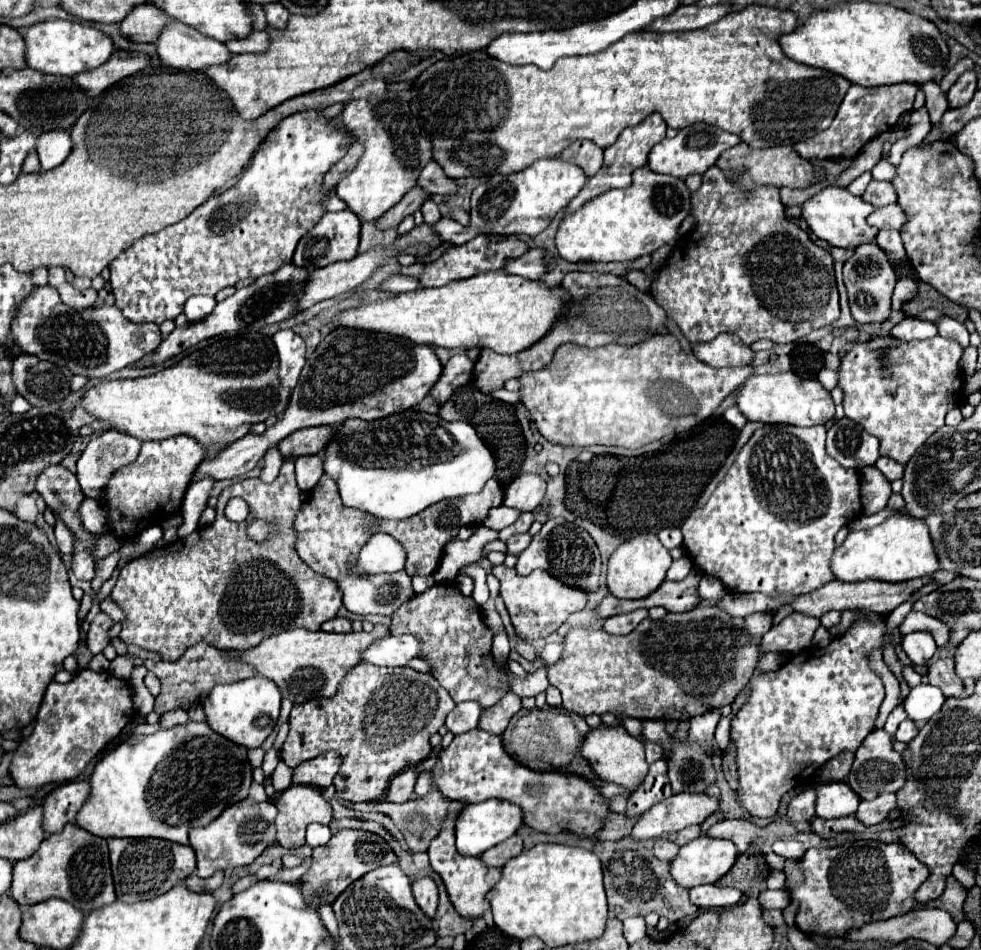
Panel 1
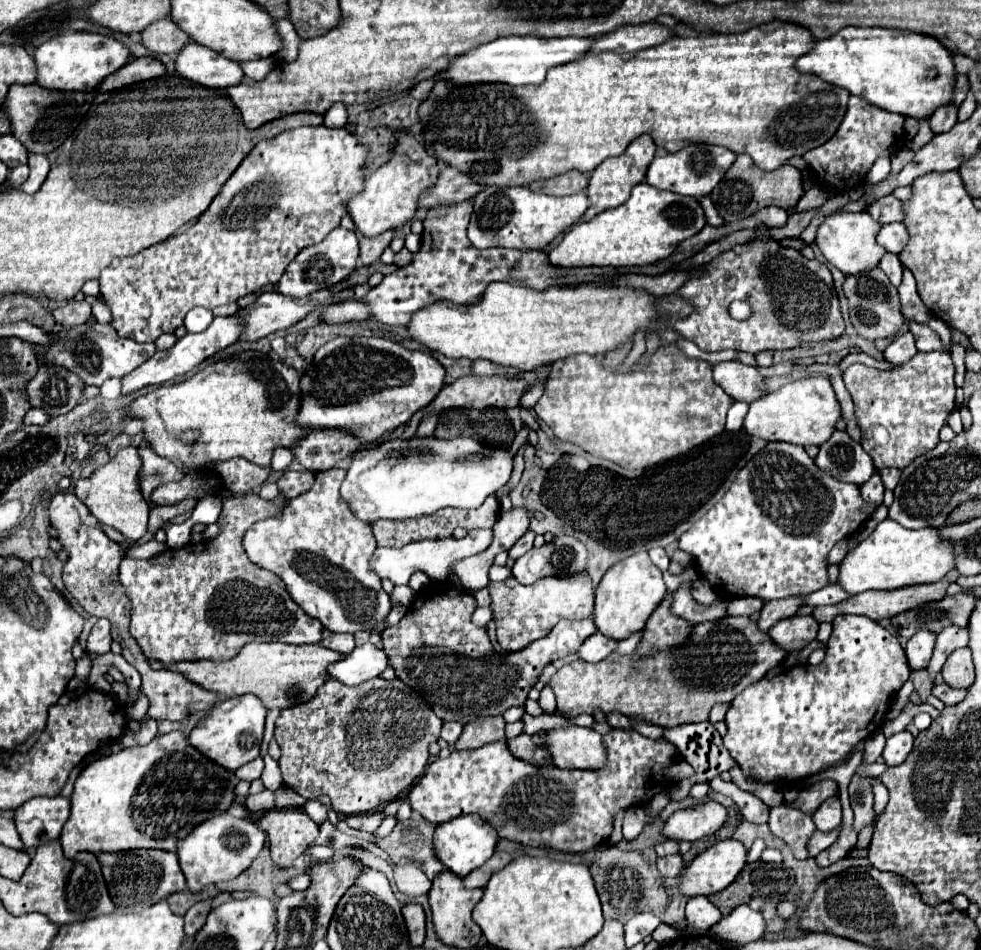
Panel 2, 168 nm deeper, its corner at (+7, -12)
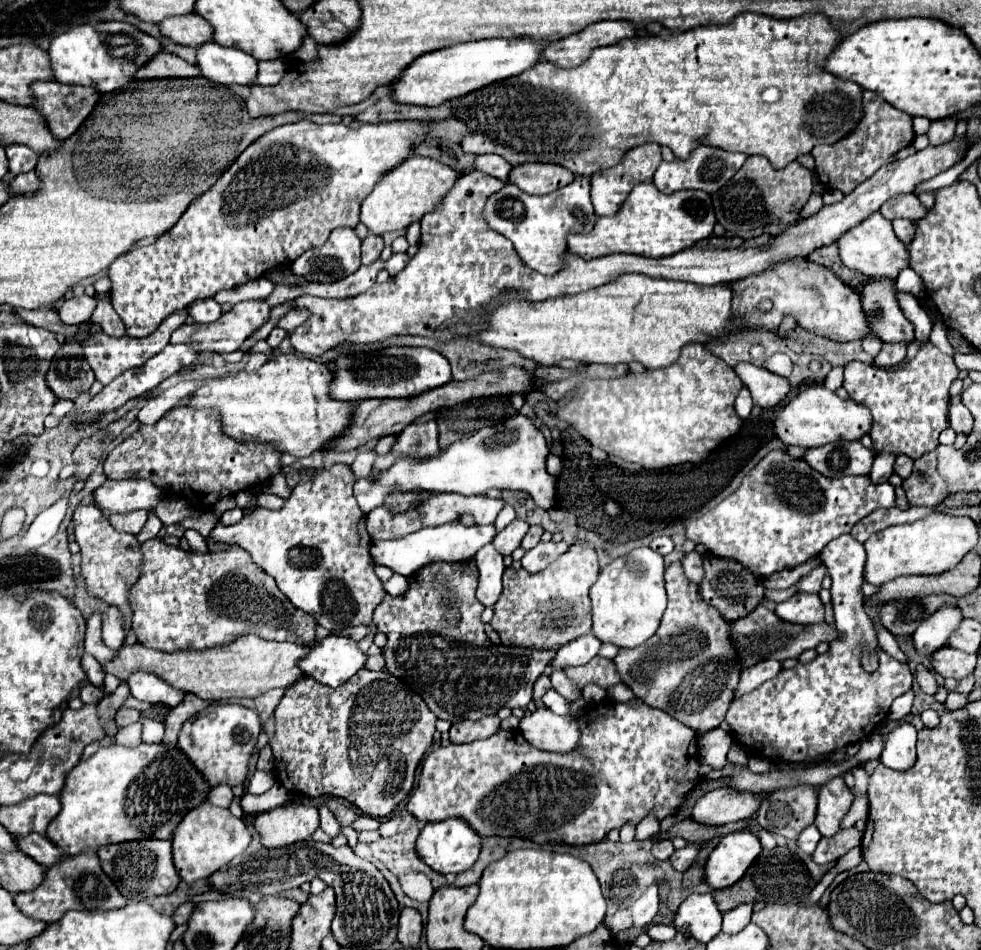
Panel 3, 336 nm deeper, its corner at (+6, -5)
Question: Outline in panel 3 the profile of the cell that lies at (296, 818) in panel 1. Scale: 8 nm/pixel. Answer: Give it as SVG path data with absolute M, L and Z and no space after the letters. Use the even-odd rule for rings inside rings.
M283 804L257 814L253 824L265 848L283 848L311 838L319 828L319 814L315 806Z

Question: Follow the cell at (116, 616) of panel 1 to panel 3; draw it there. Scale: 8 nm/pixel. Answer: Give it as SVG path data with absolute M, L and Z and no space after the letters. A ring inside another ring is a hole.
M81 504L73 514L73 524L75 524L75 540L81 546L81 556L83 556L81 576L87 584L87 592L117 606L125 614L125 630L129 632L131 608L129 608L127 596L129 596L131 584L139 580L143 570L143 554L141 554L139 540L131 534L117 532L93 504Z

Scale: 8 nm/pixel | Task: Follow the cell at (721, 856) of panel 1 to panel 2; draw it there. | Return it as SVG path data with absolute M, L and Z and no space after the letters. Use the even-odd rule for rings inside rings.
M734 839L718 841L696 855L680 875L680 891L686 897L714 895L728 887L746 863L746 847Z

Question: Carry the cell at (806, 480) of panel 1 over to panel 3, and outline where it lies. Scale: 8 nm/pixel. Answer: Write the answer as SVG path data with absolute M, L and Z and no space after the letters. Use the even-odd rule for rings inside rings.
M785 452L767 454L757 468L743 480L735 494L725 498L719 506L709 510L705 516L693 520L687 526L687 538L703 542L711 554L721 558L731 558L753 570L759 578L767 578L781 570L791 570L809 558L821 554L821 550L837 536L849 534L851 528L877 508L895 506L895 490L889 482L873 484L869 476L843 476L825 478L815 472L803 460L795 460Z

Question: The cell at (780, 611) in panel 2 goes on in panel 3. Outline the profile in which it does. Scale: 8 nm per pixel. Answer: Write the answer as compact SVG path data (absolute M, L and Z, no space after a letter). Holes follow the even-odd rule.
M823 564L817 566L817 568L813 568L807 576L803 576L797 582L799 592L819 592L821 590L821 582L823 582L825 576L827 576L827 568L823 568Z

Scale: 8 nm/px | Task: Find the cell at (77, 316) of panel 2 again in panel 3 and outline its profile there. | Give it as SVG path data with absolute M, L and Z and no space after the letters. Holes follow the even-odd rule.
M83 294L79 298L73 296L73 298L65 300L57 312L65 324L83 324L91 318L95 306L97 306L97 298Z

